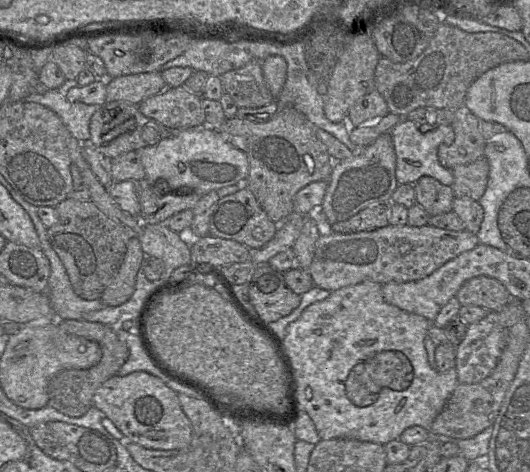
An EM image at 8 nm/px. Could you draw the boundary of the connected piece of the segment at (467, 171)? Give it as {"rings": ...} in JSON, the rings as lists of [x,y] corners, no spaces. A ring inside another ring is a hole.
{"rings":[[[485,156],[468,164],[457,165],[452,170],[454,196],[478,201],[484,194],[489,175]]]}

